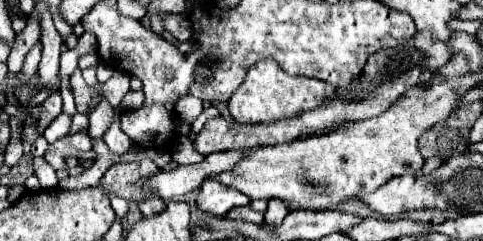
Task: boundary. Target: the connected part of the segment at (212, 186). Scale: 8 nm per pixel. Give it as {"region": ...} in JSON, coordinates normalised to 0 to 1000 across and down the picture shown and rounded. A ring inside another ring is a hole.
{"region":[[[429,739],[416,772],[404,838],[408,838],[412,871],[433,880],[433,888],[453,896],[453,905],[466,905],[466,888],[478,863],[516,846],[516,822],[507,805],[499,805],[495,788],[487,788],[487,780],[462,772],[458,755],[449,755],[441,739]]]}

